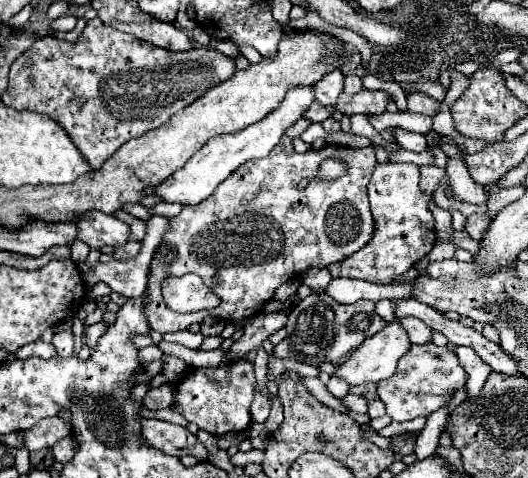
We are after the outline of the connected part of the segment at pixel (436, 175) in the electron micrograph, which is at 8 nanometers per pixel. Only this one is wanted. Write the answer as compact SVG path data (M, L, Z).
M428 165L428 167L420 167L420 189L426 195L432 195L436 189L436 183L442 179L444 169L438 169L436 165Z

